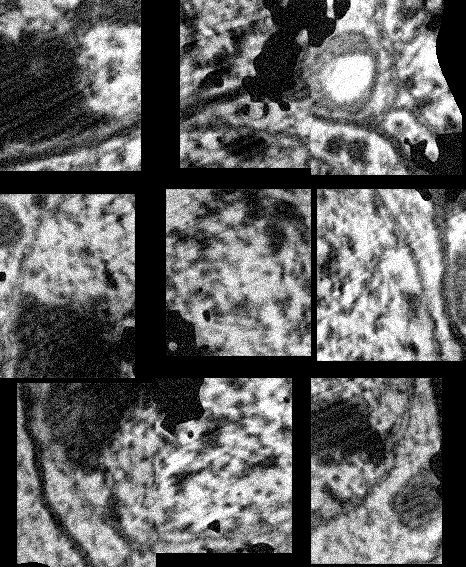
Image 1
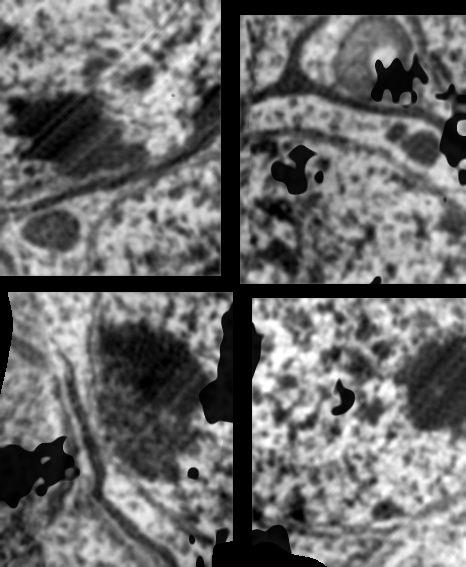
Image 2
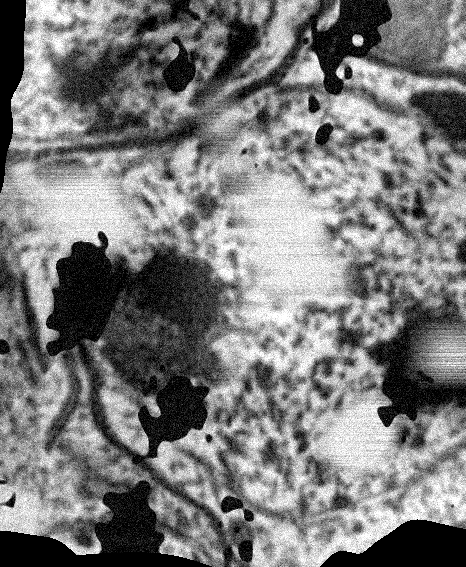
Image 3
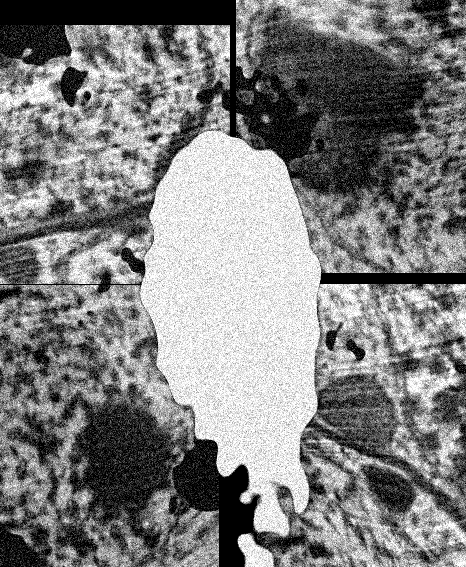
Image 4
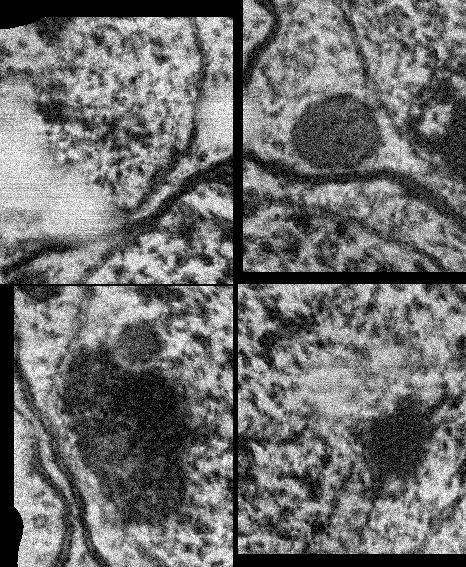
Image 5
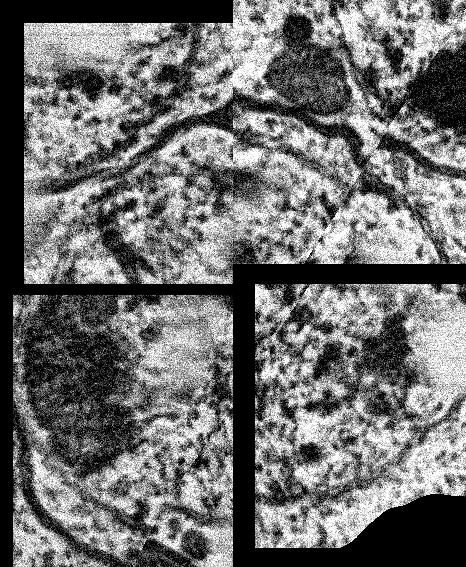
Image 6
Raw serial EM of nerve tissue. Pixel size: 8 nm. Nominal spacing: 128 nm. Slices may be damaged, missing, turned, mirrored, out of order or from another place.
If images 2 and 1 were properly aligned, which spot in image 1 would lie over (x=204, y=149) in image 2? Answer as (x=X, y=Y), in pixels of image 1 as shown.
(x=190, y=118)

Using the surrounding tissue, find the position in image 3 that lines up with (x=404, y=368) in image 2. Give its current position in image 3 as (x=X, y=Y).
(x=397, y=337)

